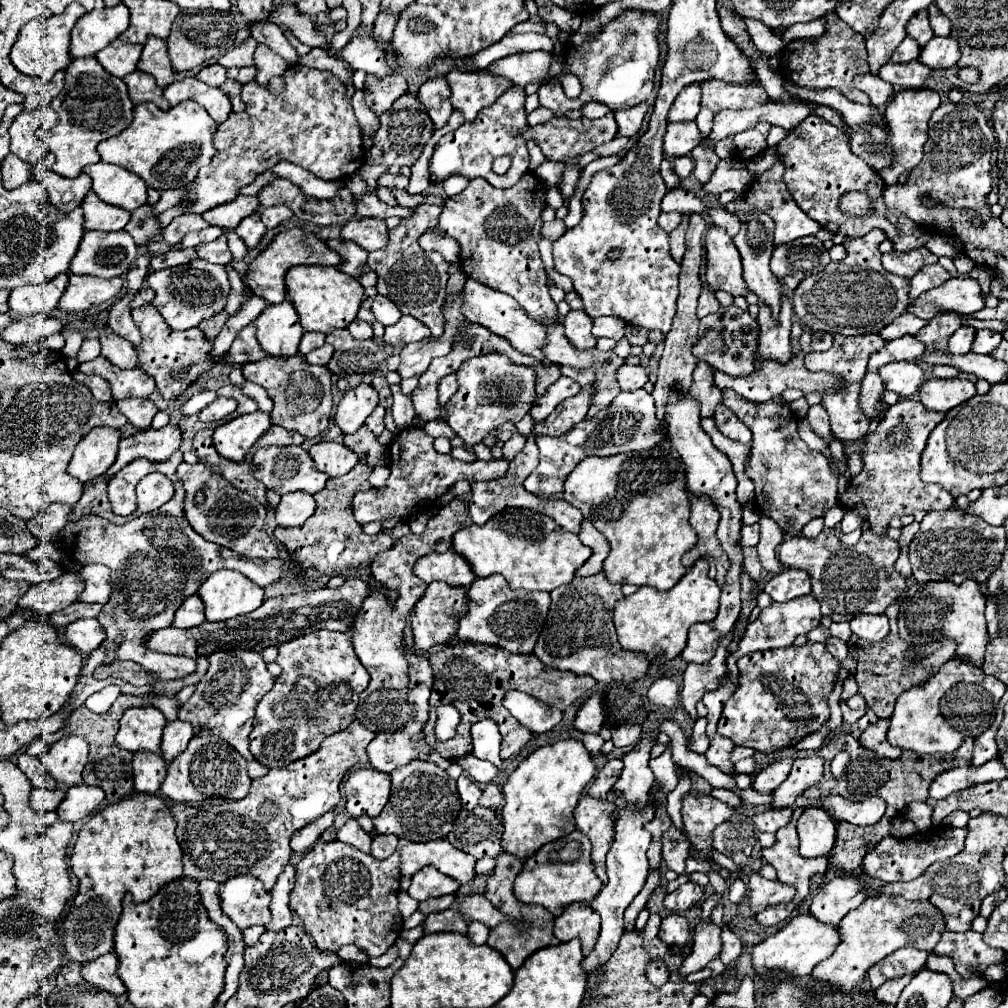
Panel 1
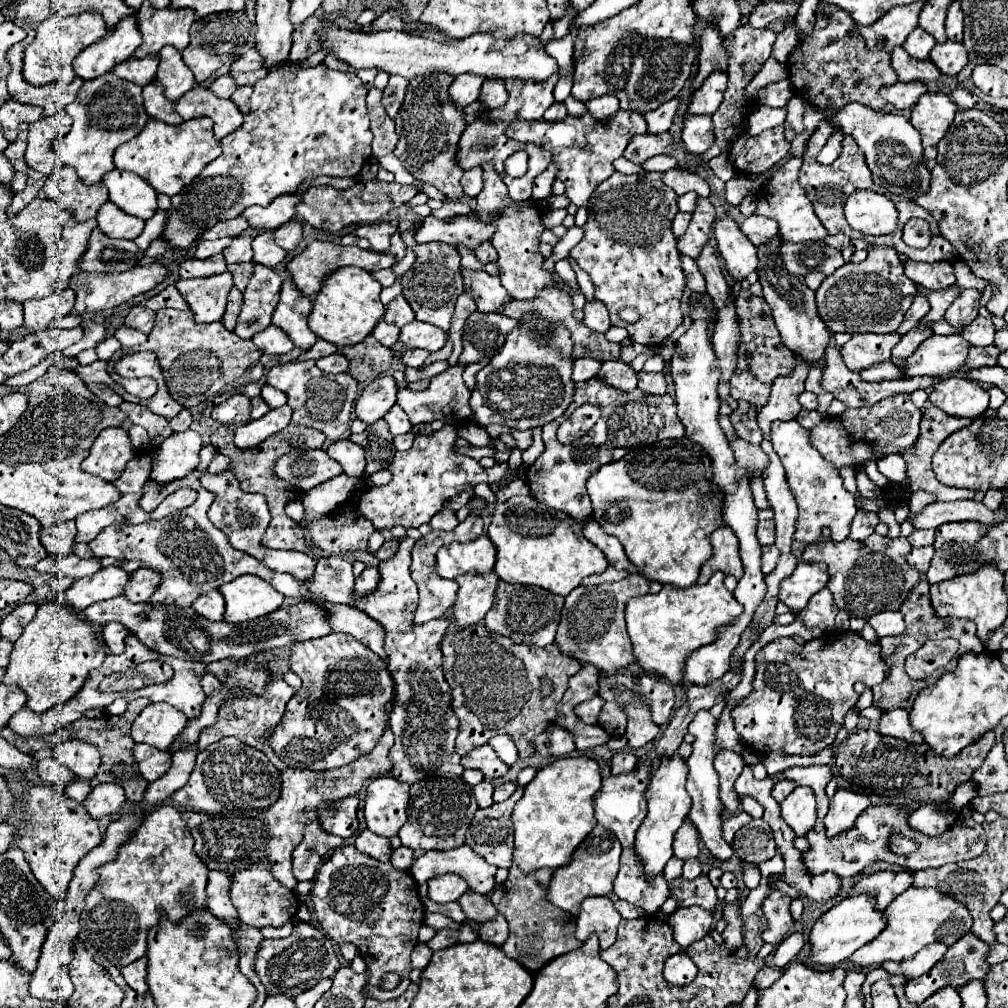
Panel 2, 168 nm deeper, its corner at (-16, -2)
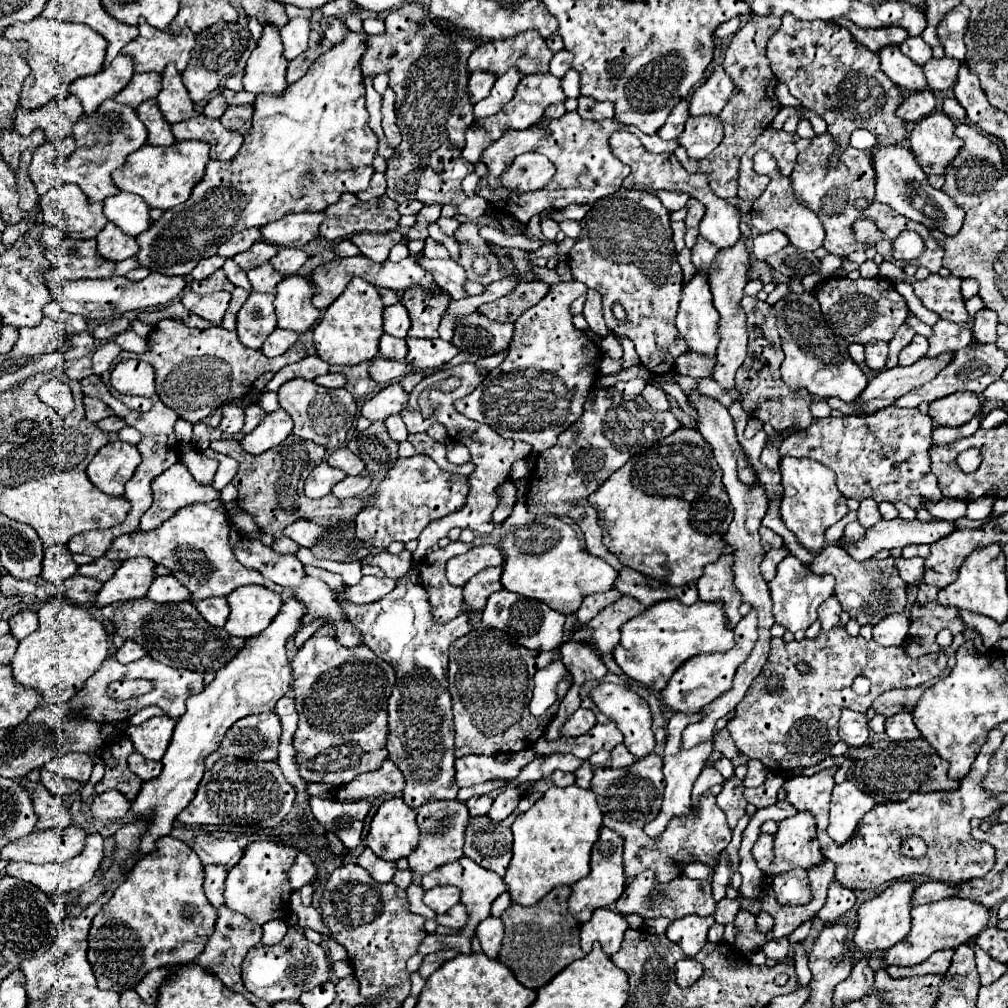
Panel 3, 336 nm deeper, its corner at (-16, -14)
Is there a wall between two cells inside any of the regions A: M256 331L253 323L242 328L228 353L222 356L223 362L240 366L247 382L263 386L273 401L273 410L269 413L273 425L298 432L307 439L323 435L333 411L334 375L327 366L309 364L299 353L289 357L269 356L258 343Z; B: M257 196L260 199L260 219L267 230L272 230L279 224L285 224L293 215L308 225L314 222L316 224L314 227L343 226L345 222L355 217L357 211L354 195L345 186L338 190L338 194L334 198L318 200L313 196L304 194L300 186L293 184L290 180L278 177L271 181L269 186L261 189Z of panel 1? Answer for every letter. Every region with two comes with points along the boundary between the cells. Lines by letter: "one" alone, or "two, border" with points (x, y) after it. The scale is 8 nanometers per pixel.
A: two, border (268, 355), (262, 359), (248, 361), (240, 366)
B: two, border (260, 212), (265, 207), (283, 204), (293, 214)

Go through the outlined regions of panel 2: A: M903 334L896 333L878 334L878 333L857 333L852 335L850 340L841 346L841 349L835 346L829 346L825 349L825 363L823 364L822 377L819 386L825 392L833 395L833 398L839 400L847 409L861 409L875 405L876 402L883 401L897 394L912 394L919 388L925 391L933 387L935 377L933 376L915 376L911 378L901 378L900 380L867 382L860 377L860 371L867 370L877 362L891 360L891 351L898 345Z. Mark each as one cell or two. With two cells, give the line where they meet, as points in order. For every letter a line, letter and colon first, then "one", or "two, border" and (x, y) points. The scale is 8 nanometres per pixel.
A: two, border (841, 349), (839, 351), (841, 361), (858, 373)

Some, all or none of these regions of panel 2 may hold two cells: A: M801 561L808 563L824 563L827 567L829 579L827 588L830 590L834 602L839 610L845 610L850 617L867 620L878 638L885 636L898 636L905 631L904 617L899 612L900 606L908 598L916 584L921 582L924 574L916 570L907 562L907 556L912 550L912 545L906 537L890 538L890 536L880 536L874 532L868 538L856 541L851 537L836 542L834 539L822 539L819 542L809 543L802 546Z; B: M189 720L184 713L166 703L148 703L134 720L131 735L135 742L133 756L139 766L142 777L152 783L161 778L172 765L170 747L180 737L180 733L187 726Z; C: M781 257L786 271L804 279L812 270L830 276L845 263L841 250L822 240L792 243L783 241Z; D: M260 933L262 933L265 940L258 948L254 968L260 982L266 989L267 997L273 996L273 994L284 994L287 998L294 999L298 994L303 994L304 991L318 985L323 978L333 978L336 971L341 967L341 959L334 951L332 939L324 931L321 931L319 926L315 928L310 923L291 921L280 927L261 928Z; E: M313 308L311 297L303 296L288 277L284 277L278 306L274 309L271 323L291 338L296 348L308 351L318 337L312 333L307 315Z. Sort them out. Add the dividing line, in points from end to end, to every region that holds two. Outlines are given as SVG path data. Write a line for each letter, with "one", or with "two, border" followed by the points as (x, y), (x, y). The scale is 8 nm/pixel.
A: two, border (898, 611), (878, 612), (867, 620)
B: two, border (135, 743), (148, 743), (153, 747), (168, 751)
C: one
D: two, border (294, 921), (292, 931), (285, 937), (265, 939)
E: one

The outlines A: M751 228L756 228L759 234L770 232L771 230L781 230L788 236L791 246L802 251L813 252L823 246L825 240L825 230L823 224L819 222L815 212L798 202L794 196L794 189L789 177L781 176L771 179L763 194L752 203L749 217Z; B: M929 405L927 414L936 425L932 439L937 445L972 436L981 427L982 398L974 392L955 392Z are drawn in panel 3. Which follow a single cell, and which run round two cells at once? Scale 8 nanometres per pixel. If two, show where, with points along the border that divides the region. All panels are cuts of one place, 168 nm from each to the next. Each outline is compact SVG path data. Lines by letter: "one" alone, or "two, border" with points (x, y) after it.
A: one
B: two, border (980, 409), (965, 424), (954, 427), (936, 426)

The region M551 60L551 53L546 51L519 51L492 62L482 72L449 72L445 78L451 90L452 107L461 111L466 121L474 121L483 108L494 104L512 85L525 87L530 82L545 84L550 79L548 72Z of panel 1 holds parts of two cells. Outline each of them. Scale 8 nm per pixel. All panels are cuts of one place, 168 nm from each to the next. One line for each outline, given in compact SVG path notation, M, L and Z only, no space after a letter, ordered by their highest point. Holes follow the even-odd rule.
M519 51L492 62L485 71L507 78L516 87L525 87L530 82L542 85L550 79L551 60L551 53L546 51Z
M449 72L445 76L451 90L451 104L461 111L466 121L474 121L483 108L494 104L513 82L507 78L482 72Z

